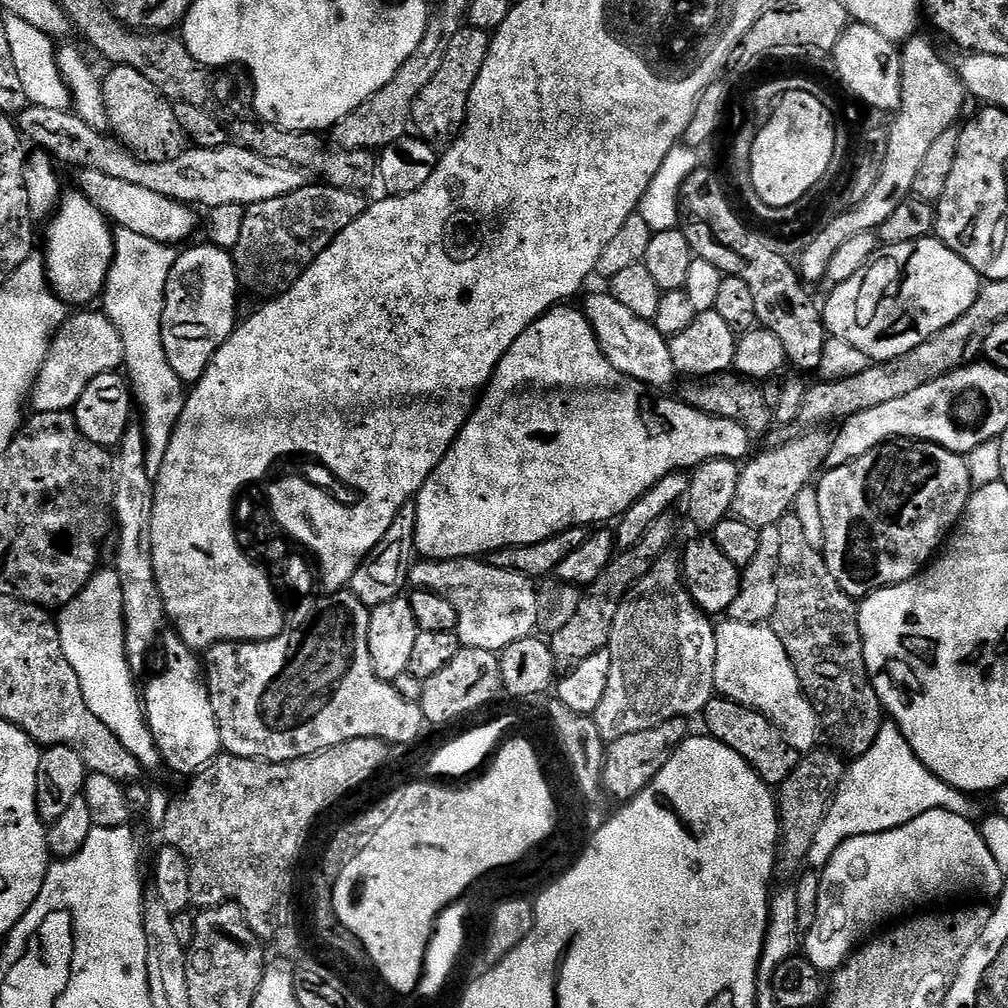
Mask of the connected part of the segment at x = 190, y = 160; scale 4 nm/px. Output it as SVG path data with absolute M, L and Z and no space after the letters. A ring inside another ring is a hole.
M31 105L19 112L18 127L25 141L33 140L37 149L47 152L61 165L78 164L82 170L93 168L110 178L134 182L134 186L142 186L142 190L162 194L162 198L177 200L179 204L201 204L204 210L214 206L249 208L258 202L270 202L270 198L294 194L294 190L305 188L310 183L309 173L294 162L262 158L262 154L254 154L235 142L229 142L222 148L188 146L182 154L178 154L178 158L170 158L170 162L139 160L115 135L90 126L68 108L50 110L47 106Z

